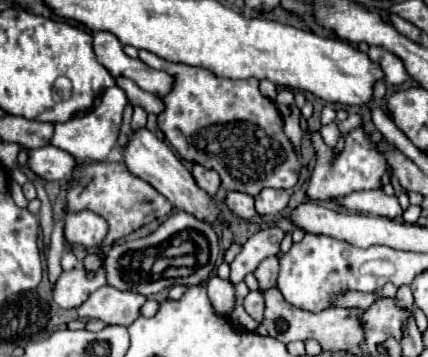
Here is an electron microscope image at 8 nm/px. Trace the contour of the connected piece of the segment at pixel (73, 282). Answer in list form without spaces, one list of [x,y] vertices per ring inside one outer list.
[[[79,265],[73,271],[67,271],[57,279],[55,289],[53,289],[53,299],[63,309],[75,309],[83,305],[83,301],[103,285],[105,285],[103,269],[99,269],[97,275],[87,277],[83,267]]]

